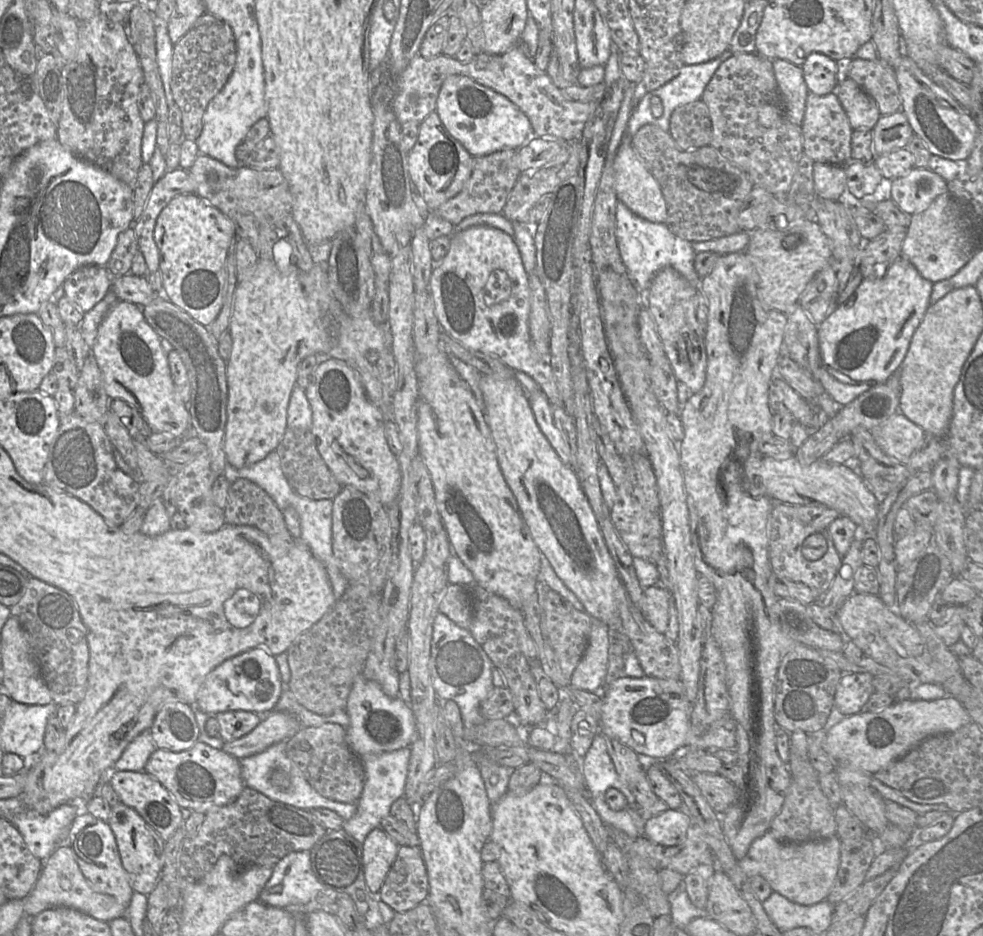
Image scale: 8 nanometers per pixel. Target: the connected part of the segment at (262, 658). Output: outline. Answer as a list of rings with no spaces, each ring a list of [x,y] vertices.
[[[254,648],[214,668],[201,684],[194,707],[208,715],[243,710],[264,716],[274,710],[283,689],[275,656],[263,648]]]

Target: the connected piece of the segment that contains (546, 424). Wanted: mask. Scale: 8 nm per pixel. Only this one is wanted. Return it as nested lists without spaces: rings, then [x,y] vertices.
[[[538,390],[528,393],[528,400],[539,429],[556,451],[562,463],[570,465],[571,450],[565,437],[554,424],[552,404],[549,399],[541,390]]]

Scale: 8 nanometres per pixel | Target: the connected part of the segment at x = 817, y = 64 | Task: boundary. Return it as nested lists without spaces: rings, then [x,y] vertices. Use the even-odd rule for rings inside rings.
[[[813,52],[801,65],[808,91],[818,96],[835,92],[837,87],[837,63],[830,57]]]

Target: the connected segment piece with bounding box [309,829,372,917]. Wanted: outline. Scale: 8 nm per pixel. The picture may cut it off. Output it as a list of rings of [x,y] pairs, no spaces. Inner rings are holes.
[[[344,829],[327,830],[325,835],[310,849],[311,870],[320,884],[338,893],[348,894],[362,917],[368,912],[372,893],[364,875],[362,845]]]

